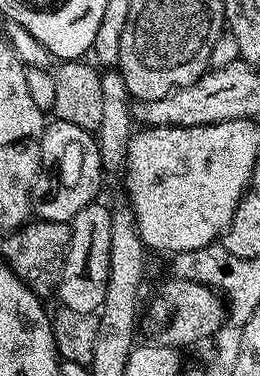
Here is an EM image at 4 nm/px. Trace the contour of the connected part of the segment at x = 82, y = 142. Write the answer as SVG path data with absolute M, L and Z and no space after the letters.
M57 119L46 126L41 142L41 174L33 187L33 211L38 220L69 223L101 191L101 154L97 140L90 132Z

